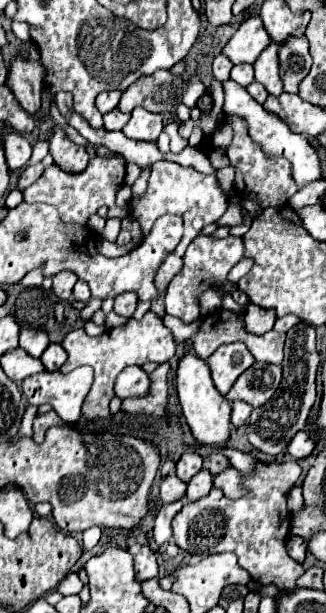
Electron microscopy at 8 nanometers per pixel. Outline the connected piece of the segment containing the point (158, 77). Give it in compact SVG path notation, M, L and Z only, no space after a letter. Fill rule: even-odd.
M158 70L152 76L144 76L138 82L134 82L120 98L118 108L122 112L132 112L136 106L142 106L150 112L162 114L172 112L184 92L184 78L174 76L170 70Z

